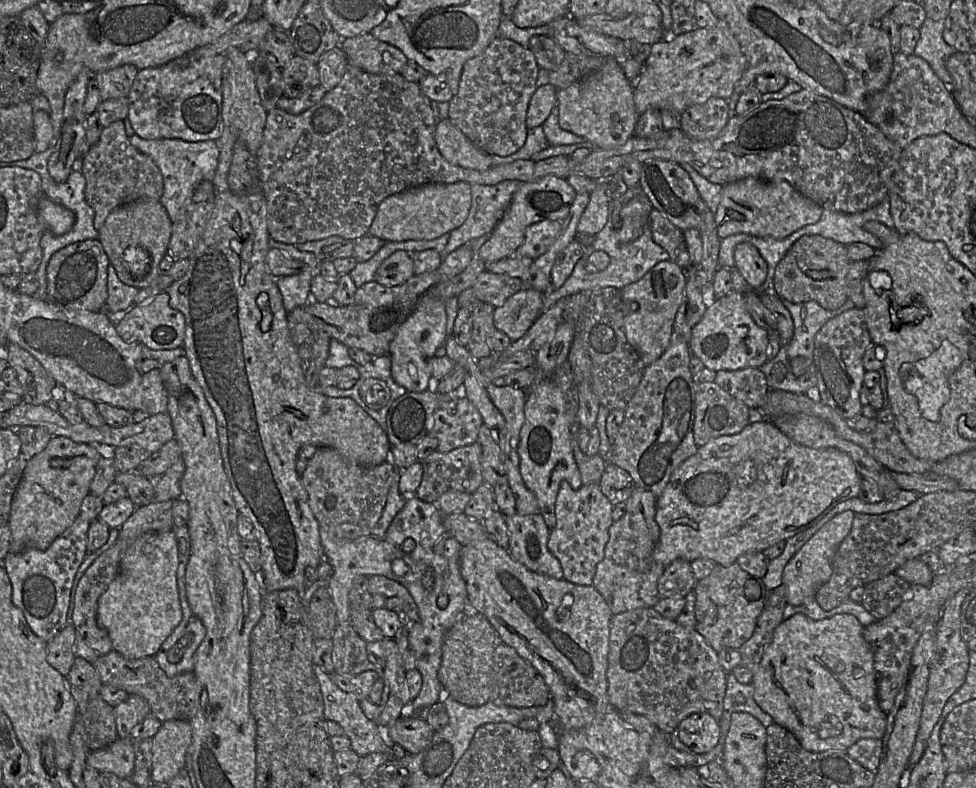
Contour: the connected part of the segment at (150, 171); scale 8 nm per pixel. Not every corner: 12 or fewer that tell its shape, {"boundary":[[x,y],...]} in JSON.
{"boundary":[[123,120],[83,158],[98,232],[115,208],[159,200],[159,168]]}

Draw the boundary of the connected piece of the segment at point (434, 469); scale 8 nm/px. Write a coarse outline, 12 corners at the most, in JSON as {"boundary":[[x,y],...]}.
{"boundary":[[475,443],[420,462],[415,496],[434,503],[450,491],[472,494],[483,483]]}

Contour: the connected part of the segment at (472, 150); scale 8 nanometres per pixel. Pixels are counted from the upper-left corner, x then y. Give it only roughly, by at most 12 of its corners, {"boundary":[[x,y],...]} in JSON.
{"boundary":[[448,118],[437,122],[435,141],[454,166],[478,171],[493,167]]}

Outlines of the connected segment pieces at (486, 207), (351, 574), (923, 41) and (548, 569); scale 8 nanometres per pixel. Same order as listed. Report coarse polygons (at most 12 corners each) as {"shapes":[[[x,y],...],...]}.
{"shapes":[[[520,181],[471,184],[465,222],[449,234],[442,260],[492,230]],[[319,531],[333,567],[328,589],[337,625],[350,622],[348,595],[358,576],[397,581],[404,553],[383,538],[347,540]],[[926,18],[914,55],[924,59],[947,89],[945,62],[957,50],[943,39],[945,21]],[[540,513],[505,516],[506,550],[532,572],[563,579]]]}

